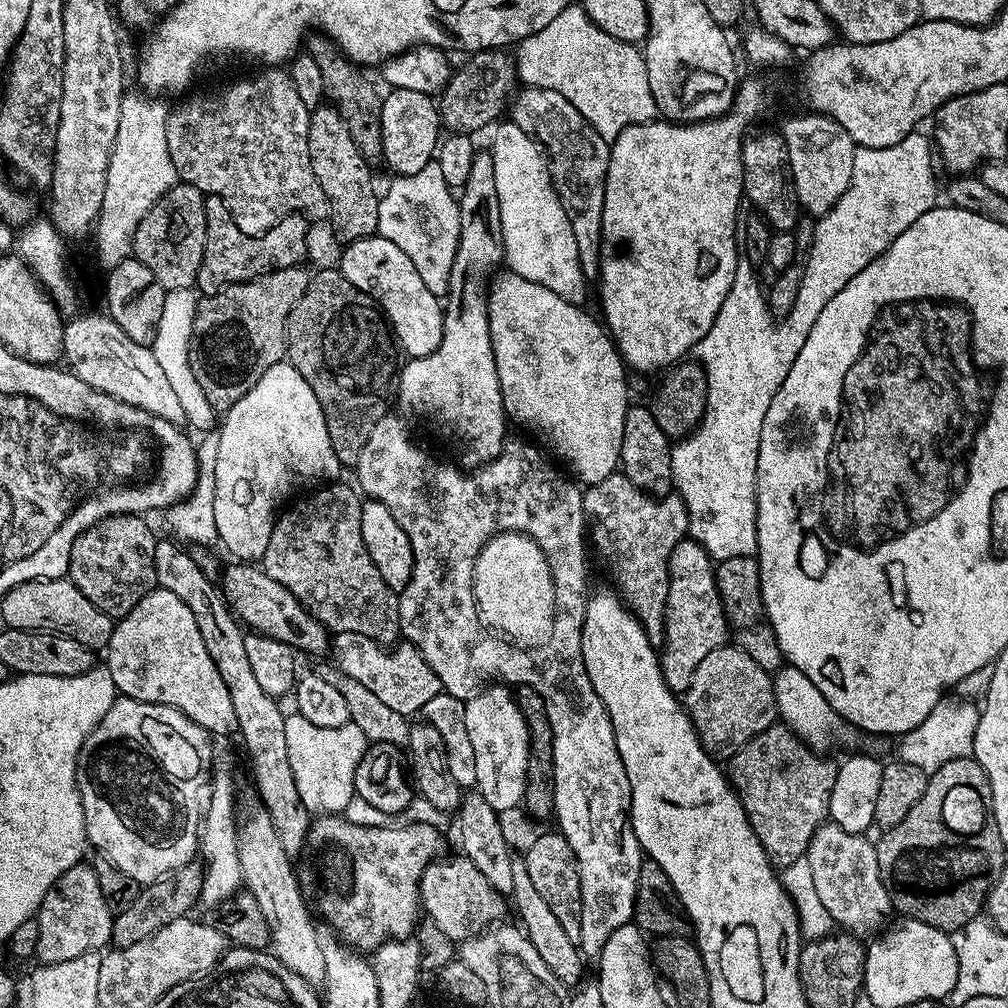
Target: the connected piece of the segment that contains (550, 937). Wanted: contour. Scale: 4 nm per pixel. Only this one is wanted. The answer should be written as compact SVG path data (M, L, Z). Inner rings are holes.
M515 855L511 862L513 871L513 885L511 901L514 902L516 910L520 916L519 923L523 931L528 935L528 940L534 946L538 954L542 957L542 962L549 967L550 972L569 988L577 987L585 977L583 955L577 943L569 938L565 930L559 925L558 918L555 917L553 910L542 899L542 894L534 887L534 882L530 879L530 872L526 869L523 855Z

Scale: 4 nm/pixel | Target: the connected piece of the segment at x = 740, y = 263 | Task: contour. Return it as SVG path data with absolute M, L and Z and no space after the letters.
M920 130L911 132L906 138L902 138L902 142L898 142L894 146L886 146L885 148L857 147L854 154L854 174L850 178L850 186L846 190L846 194L842 194L842 198L825 216L821 216L815 221L812 246L806 253L808 262L806 261L803 265L804 277L802 278L801 290L798 292L797 302L794 304L793 309L784 319L777 319L774 323L771 313L768 312L765 289L763 287L760 289L760 284L756 281L757 269L750 262L750 258L742 254L745 250L743 245L744 232L739 226L735 230L736 251L740 255L736 257L734 282L726 294L726 302L722 302L722 310L718 310L718 318L714 318L714 326L710 326L710 330L700 339L698 345L698 353L700 352L698 363L708 379L708 397L704 407L704 417L700 419L699 425L694 431L687 438L681 439L672 449L672 482L675 491L684 499L684 505L688 511L688 536L699 542L708 551L708 555L712 557L713 561L719 562L726 558L750 556L756 552L756 471L758 470L758 442L762 434L762 418L766 418L766 410L770 410L770 402L774 398L774 394L782 386L786 374L790 374L790 366L794 366L794 358L798 358L810 330L814 330L814 322L818 322L818 314L822 314L822 310L828 305L830 298L834 298L834 294L838 294L838 290L842 290L846 286L846 282L850 282L850 278L854 278L854 274L866 270L866 266L870 266L870 262L874 262L874 258L881 256L894 242L894 238L898 238L898 234L902 234L907 228L914 226L914 222L918 222L918 218L922 218L922 214L926 214L931 208L937 207L936 176L932 173L934 148L929 137L927 140L922 132Z

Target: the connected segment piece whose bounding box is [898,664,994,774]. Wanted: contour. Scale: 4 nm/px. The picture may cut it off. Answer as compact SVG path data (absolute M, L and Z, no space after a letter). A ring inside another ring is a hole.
M987 664L978 670L973 670L971 674L966 674L966 678L959 680L954 689L955 694L946 694L936 703L934 710L930 710L930 714L926 714L926 718L922 718L922 722L918 726L914 726L914 730L899 737L899 759L931 774L937 772L942 766L946 766L946 762L950 762L954 758L972 756L974 738L980 721L980 708L977 705L972 705L968 700L983 701L988 694L993 678L994 667L992 664Z

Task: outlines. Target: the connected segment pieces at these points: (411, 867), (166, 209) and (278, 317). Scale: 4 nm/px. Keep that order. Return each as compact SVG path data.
M339 814L317 815L308 829L307 843L310 852L312 848L316 855L316 880L320 883L320 897L316 900L320 916L349 949L357 948L352 949L357 953L372 954L380 944L393 938L411 937L416 932L416 915L422 912L420 879L430 865L445 855L444 836L437 825L405 823L403 827L358 826Z
M177 182L160 201L138 222L138 230L134 234L132 256L142 266L154 274L154 278L166 290L182 290L195 285L198 270L202 266L204 247L208 241L206 234L205 193L194 186Z
M307 267L279 268L267 272L265 276L256 276L252 280L228 284L214 295L203 295L196 304L195 318L192 323L190 350L190 368L198 380L207 401L217 413L224 404L224 411L233 408L242 395L253 388L254 382L275 364L287 357L288 315L292 307L306 294L306 286L310 279Z

